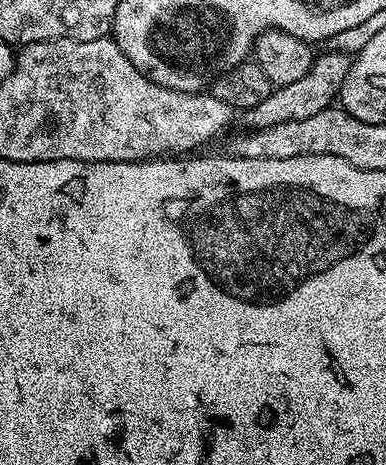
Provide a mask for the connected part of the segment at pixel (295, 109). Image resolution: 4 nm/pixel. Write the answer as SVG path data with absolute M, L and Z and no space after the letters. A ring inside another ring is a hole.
M321 53L313 58L313 69L298 79L296 83L274 88L263 103L244 110L243 117L250 130L262 129L275 123L287 123L291 119L307 119L310 115L319 115L319 111L330 108L340 98L341 88L349 74L351 64L350 54L345 53Z

